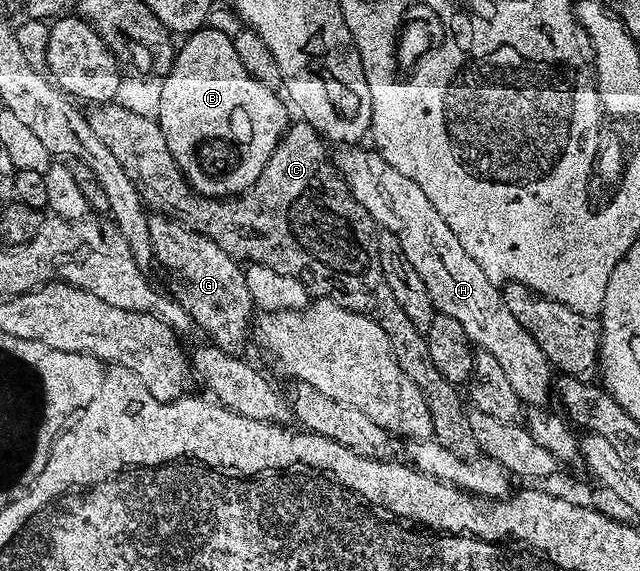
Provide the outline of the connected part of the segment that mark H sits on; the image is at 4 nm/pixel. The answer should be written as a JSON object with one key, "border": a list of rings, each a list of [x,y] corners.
{"border":[[[364,146],[341,147],[333,153],[332,157],[337,172],[347,183],[353,198],[383,231],[388,231],[398,238],[398,242],[402,245],[402,252],[410,261],[410,266],[421,275],[422,282],[429,291],[431,304],[435,306],[437,312],[457,319],[462,330],[466,332],[469,343],[483,352],[492,354],[501,363],[502,370],[505,371],[506,378],[509,379],[510,386],[513,387],[514,394],[519,396],[521,403],[529,407],[547,405],[549,403],[548,392],[550,396],[554,388],[554,369],[551,362],[548,361],[542,347],[538,346],[534,337],[507,309],[503,293],[497,283],[492,281],[462,249],[458,236],[446,224],[446,220],[438,214],[438,210],[434,209],[434,204],[426,197],[422,188],[404,174],[399,173],[394,166],[382,158],[379,152],[375,150],[367,152]]]}

